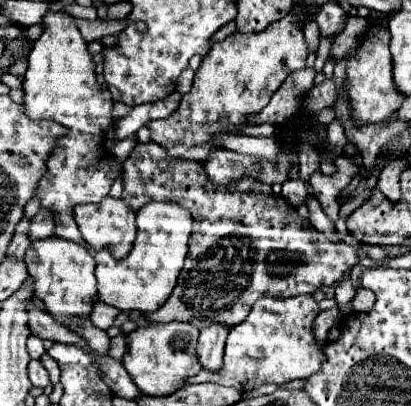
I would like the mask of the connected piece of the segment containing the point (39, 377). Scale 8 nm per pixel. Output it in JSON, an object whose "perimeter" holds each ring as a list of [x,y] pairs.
{"perimeter":[[[41,360],[29,362],[29,380],[33,386],[39,386],[39,388],[45,388],[49,384],[49,374],[47,374],[45,366],[41,364]]]}

